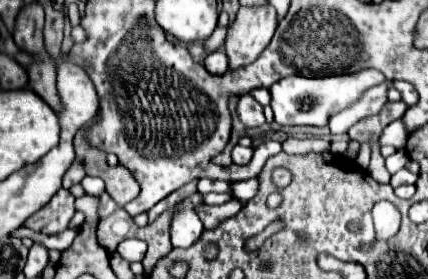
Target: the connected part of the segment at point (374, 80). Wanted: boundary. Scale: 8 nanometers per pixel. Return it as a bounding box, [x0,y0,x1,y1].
[269,70,385,126]

